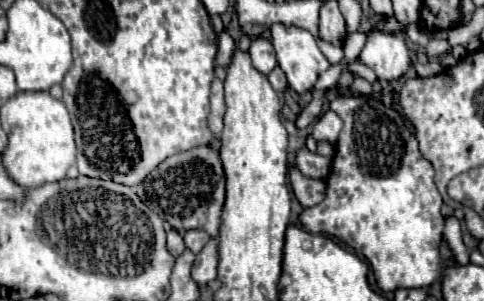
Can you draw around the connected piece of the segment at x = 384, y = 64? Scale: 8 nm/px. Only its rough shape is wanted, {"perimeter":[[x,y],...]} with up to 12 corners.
{"perimeter":[[372,32],[358,60],[378,80],[402,78],[412,52],[404,38]]}

